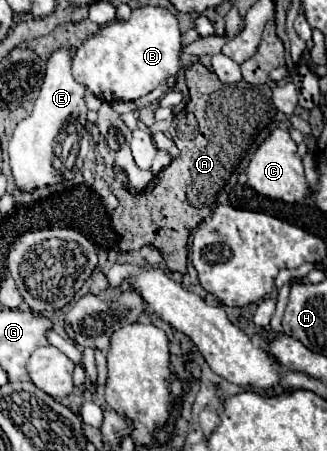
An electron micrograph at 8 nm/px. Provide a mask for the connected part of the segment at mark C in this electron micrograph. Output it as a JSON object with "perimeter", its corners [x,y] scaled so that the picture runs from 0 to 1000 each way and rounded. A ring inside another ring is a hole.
{"perimeter":[[[835,286],[823,308],[810,308],[774,339],[755,366],[755,406],[810,437],[859,441],[872,450],[908,450],[939,437],[939,401],[927,384],[920,348],[908,344],[908,317],[884,304],[878,286]]]}

